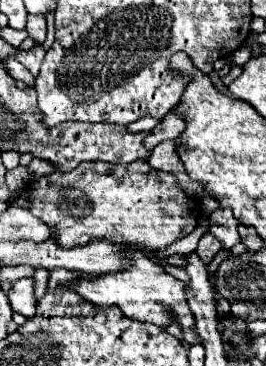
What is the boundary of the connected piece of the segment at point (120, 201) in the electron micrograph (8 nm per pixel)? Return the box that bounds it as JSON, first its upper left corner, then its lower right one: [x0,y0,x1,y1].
[23,160,199,250]

